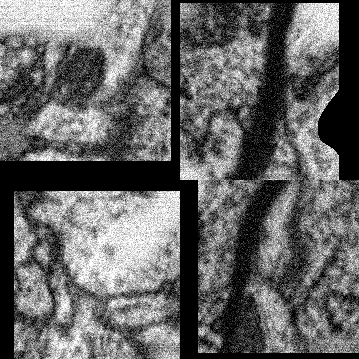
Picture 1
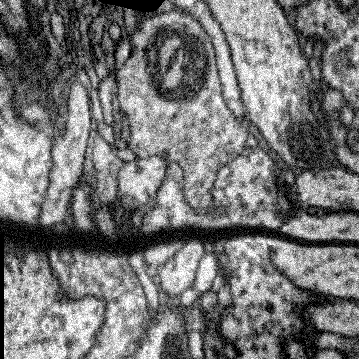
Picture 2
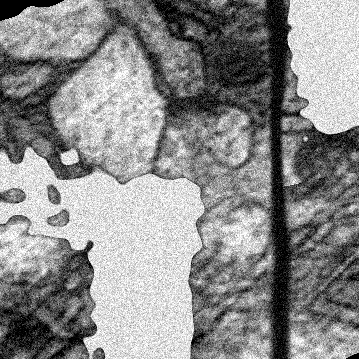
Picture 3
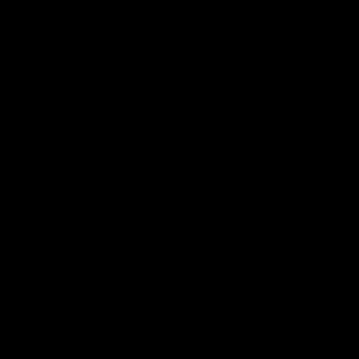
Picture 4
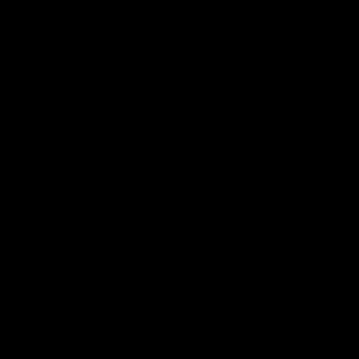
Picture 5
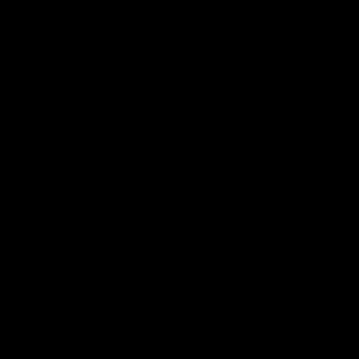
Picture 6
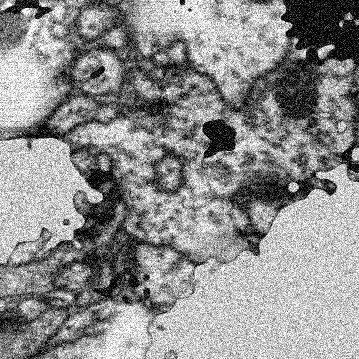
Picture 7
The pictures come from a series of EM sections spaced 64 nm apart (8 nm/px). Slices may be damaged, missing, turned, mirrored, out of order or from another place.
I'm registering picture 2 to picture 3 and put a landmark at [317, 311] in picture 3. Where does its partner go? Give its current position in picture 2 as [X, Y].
[32, 97]

